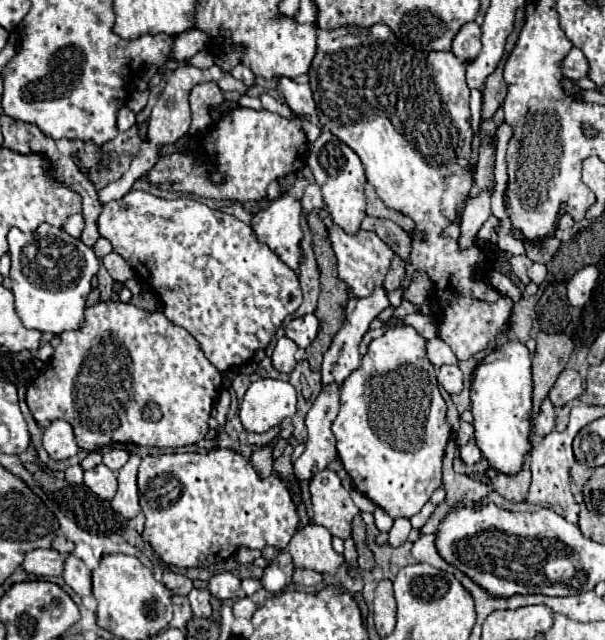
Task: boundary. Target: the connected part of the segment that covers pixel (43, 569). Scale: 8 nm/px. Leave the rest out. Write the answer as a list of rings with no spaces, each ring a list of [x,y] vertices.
[[[34,549],[26,555],[22,569],[36,577],[60,577],[66,557],[68,553],[60,553],[56,549]]]

